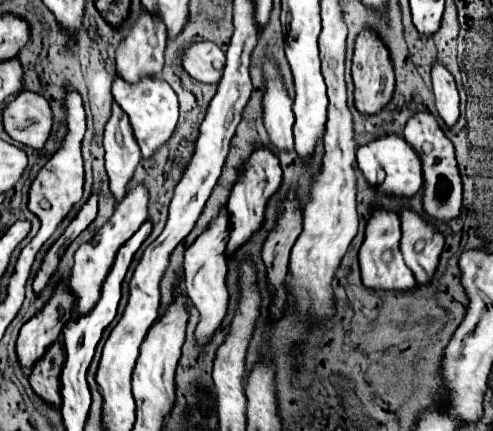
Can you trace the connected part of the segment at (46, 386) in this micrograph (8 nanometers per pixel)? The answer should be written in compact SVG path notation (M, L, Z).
M55 341L45 355L33 365L33 371L29 375L29 383L33 387L33 391L47 403L61 407L61 383L59 383L59 375L61 375L61 367L65 363L65 351L63 345L59 341Z

